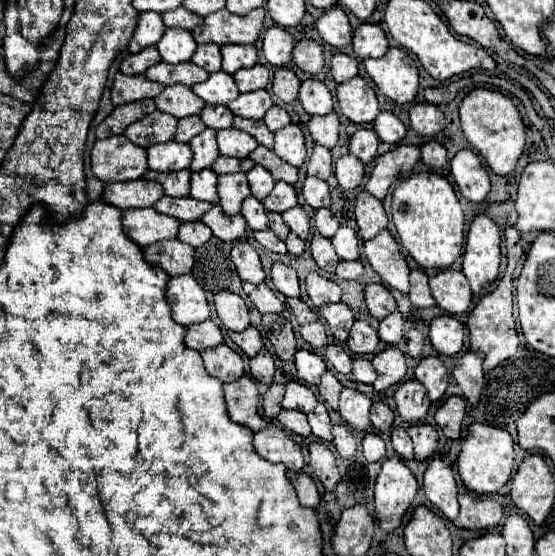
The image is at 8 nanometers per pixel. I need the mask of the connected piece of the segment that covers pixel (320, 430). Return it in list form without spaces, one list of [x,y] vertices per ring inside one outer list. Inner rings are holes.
[[[318,404],[314,408],[314,412],[308,414],[308,422],[312,426],[312,434],[322,440],[322,442],[330,442],[332,440],[332,422],[330,422],[330,416],[328,416],[328,410],[324,404]]]

